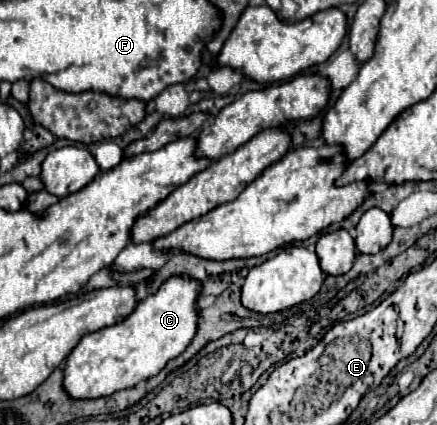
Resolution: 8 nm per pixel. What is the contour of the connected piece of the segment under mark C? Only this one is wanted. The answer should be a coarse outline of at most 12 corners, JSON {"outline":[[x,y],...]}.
{"outline":[[170,277],[84,335],[64,389],[100,399],[158,375],[196,335],[198,281]]}

